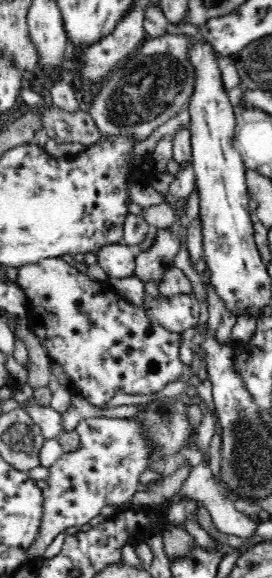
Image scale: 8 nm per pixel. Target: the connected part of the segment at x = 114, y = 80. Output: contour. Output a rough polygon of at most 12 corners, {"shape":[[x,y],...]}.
{"shape":[[191,36],[147,39],[87,111],[110,142],[144,142],[187,110]]}

